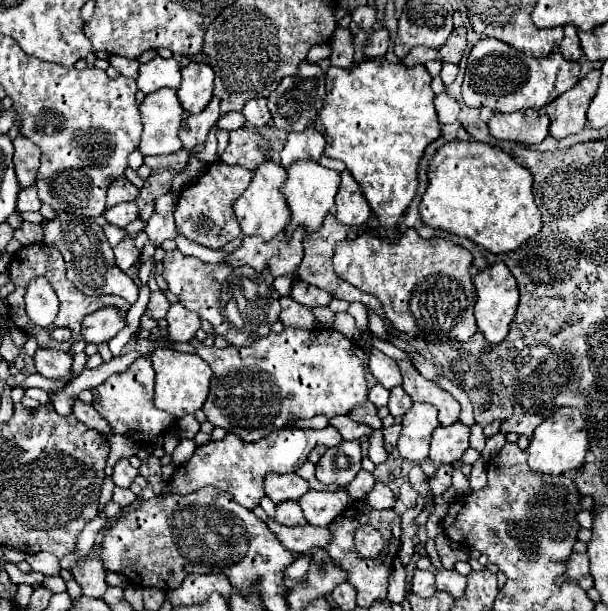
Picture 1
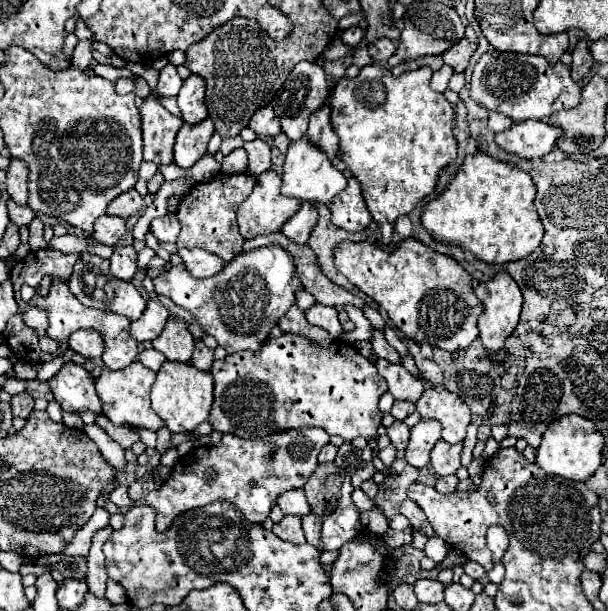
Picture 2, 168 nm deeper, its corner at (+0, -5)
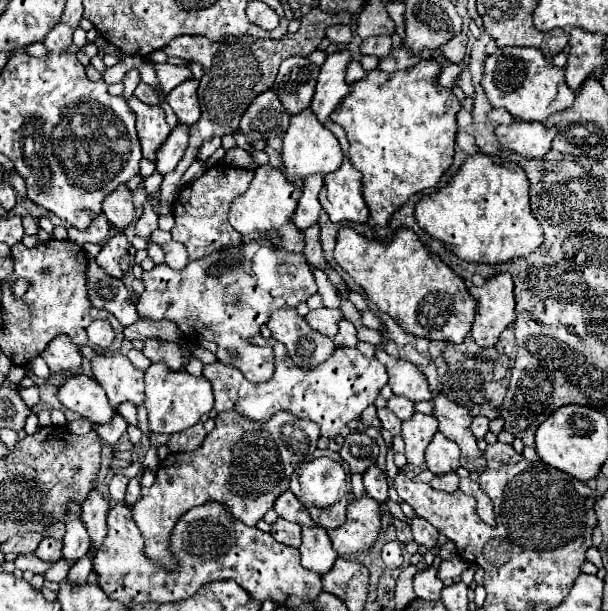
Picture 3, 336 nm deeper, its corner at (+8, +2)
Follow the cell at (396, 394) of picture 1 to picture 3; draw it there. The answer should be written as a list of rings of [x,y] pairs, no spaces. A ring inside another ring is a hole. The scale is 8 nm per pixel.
[[[392,396],[388,400],[388,410],[392,410],[400,420],[406,420],[414,414],[414,402],[408,398],[400,398],[400,396]]]

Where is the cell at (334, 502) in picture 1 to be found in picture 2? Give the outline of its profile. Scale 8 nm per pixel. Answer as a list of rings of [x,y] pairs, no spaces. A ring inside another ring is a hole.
[[[312,513],[304,515],[302,517],[302,529],[304,529],[306,541],[320,551],[320,517],[312,515]]]

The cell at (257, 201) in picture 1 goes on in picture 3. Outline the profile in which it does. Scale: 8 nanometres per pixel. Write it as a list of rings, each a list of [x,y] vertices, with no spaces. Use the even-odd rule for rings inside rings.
[[[264,164],[260,168],[256,168],[254,180],[250,182],[250,188],[232,202],[230,206],[230,224],[246,238],[246,240],[260,240],[260,238],[270,238],[278,248],[286,248],[286,250],[294,250],[300,252],[304,248],[302,242],[302,232],[296,230],[296,226],[292,224],[292,214],[298,206],[298,198],[300,198],[302,190],[296,188],[292,182],[286,180],[286,176],[272,168],[270,164]]]

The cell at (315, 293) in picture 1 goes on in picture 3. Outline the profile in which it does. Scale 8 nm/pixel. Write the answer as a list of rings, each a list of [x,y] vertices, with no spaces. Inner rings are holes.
[[[318,308],[318,310],[310,310],[306,314],[306,322],[314,330],[318,330],[330,338],[334,338],[338,334],[338,322],[340,320],[342,320],[342,312],[330,310],[330,308]]]

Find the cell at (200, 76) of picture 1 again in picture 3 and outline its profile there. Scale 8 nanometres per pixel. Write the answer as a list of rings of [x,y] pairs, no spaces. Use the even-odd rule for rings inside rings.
[[[186,80],[168,94],[168,104],[178,116],[178,122],[188,126],[192,126],[200,118],[196,88],[198,88],[198,80]]]

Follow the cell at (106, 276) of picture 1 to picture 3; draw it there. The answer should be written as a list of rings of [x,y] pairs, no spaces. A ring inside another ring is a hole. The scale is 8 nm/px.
[[[88,260],[86,266],[86,286],[88,298],[94,308],[104,308],[112,312],[124,326],[130,326],[138,320],[136,304],[124,282],[120,278],[108,276],[94,260]]]

